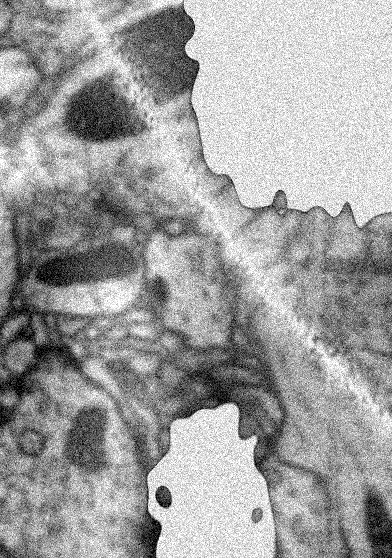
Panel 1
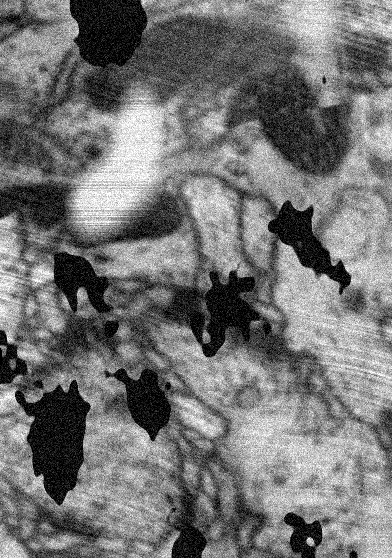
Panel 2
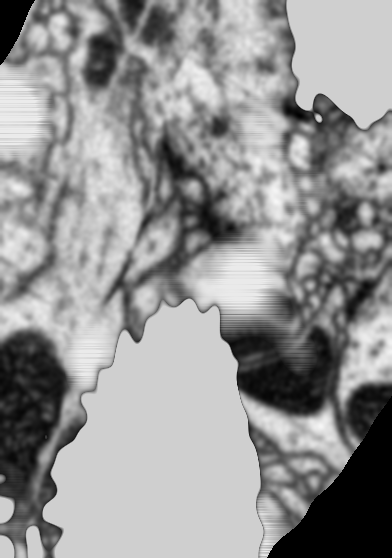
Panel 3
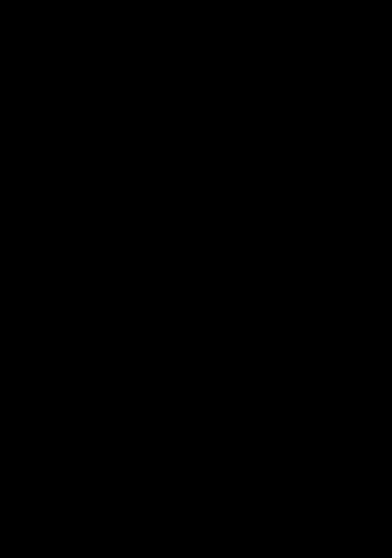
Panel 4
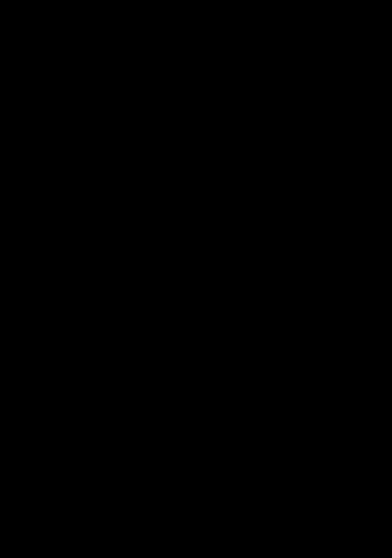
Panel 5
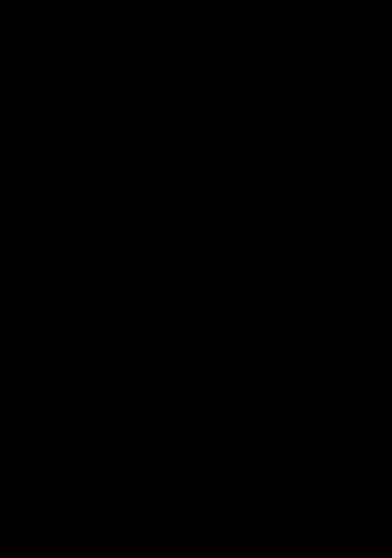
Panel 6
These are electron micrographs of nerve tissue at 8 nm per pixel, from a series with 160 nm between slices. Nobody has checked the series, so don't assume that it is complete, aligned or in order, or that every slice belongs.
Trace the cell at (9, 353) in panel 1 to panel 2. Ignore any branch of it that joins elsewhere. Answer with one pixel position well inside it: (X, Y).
(52, 318)

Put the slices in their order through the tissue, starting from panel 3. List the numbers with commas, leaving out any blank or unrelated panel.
3, 2, 1

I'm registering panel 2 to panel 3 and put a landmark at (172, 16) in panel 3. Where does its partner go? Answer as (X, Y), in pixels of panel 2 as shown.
(341, 479)

